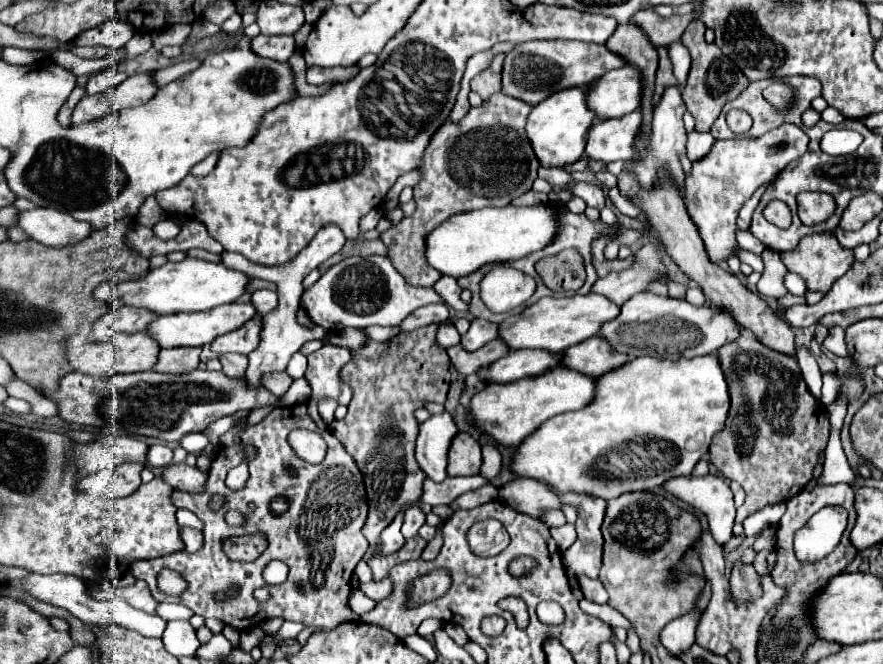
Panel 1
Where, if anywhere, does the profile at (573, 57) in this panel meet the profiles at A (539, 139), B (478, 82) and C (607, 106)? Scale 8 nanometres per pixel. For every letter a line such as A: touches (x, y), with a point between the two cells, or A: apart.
A: touches (557, 92)
B: touches (499, 72)
C: touches (603, 74)

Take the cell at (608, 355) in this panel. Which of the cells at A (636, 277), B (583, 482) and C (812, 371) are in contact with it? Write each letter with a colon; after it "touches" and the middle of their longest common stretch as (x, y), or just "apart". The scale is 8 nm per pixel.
A: apart
B: touches (613, 368)
C: apart

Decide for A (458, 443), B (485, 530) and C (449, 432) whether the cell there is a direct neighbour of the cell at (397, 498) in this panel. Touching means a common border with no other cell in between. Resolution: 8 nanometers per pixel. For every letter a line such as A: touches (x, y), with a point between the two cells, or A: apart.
A: apart
B: apart
C: touches (415, 453)

